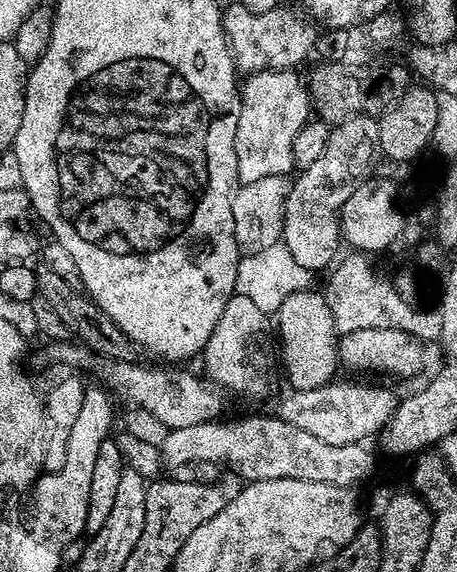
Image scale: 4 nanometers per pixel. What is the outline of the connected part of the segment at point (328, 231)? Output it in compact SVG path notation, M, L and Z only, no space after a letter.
M357 114L332 126L322 155L293 179L284 207L281 241L303 267L320 271L336 260L335 255L341 248L340 209L354 191L374 174L372 171L381 160L377 122L370 114Z

